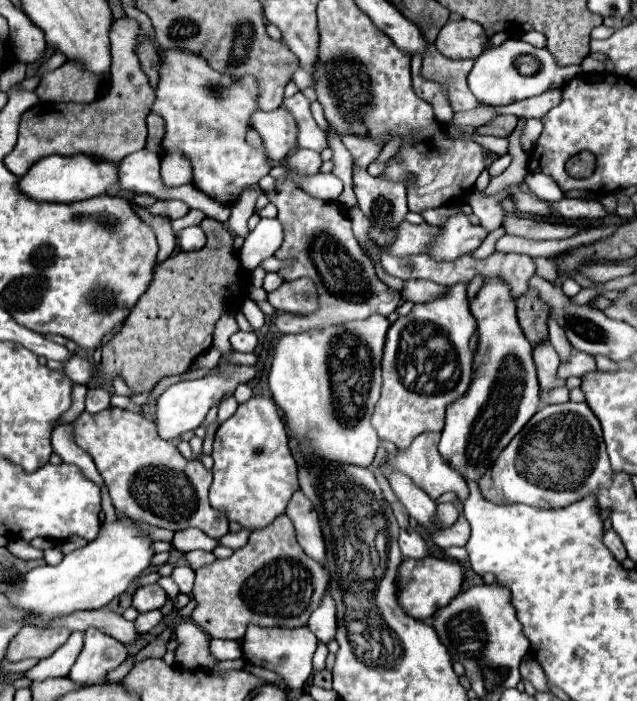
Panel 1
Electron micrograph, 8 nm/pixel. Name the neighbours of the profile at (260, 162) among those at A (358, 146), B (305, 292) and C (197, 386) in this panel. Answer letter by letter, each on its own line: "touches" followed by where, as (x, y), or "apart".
A: apart
B: apart
C: apart

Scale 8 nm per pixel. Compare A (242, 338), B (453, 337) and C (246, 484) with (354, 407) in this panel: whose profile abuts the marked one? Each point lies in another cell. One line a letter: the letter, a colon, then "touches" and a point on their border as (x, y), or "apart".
A: apart
B: touches (380, 387)
C: touches (273, 399)

